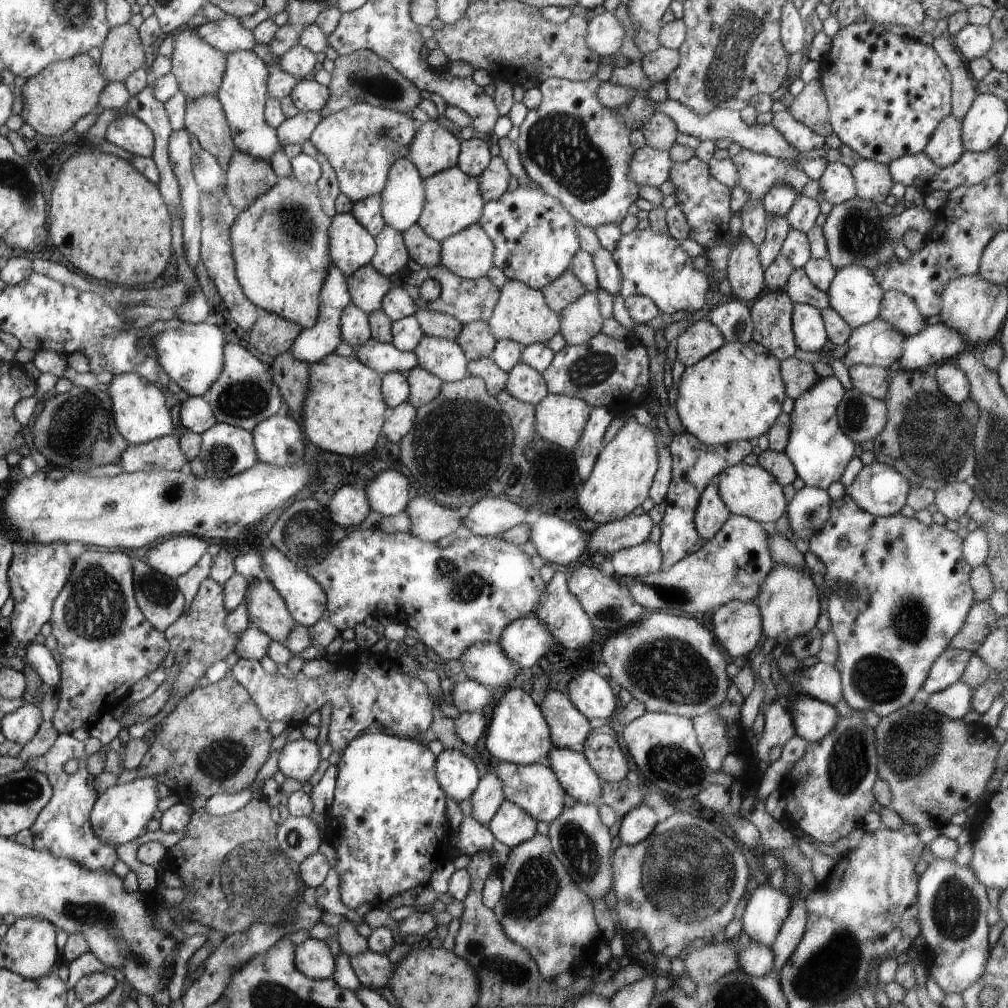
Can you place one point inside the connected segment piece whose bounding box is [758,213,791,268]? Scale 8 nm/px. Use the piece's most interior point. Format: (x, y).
(777, 228)

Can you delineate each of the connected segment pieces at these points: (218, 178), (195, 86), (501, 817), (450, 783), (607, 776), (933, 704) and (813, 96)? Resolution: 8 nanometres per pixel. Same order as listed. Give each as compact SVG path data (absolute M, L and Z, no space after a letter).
M204 149L197 150L192 157L193 173L196 182L200 185L202 191L212 192L220 185L224 186L226 180L226 171L219 165L219 162L209 152Z
M195 28L176 34L173 55L171 56L171 73L179 80L179 90L186 98L195 99L204 95L216 96L227 68L227 55L224 51L216 50L211 44L204 42L196 34Z
M505 800L492 817L488 828L496 840L506 844L508 848L514 848L535 836L536 818L516 803Z
M444 749L438 758L437 778L448 799L462 802L474 794L482 775L478 764L464 751Z
M604 721L596 723L596 728L591 730L584 744L582 753L604 783L621 781L631 776L630 762L620 748L618 736Z
M958 681L939 693L926 694L923 701L938 714L949 719L960 720L971 710L974 691L962 681Z
M819 79L807 82L787 109L798 122L816 134L825 138L832 134L834 128L830 121L830 104Z

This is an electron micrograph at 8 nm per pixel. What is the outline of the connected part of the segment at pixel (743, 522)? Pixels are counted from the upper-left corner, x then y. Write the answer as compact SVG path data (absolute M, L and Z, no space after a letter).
M732 515L726 524L719 530L712 540L706 541L702 549L688 555L682 561L678 561L667 571L658 571L647 574L645 577L620 577L615 575L617 581L628 587L634 599L640 606L646 607L651 611L667 611L673 615L685 614L692 617L693 614L708 614L722 608L730 601L740 601L741 603L752 603L754 598L759 596L763 582L774 568L774 561L771 557L770 541L768 533L758 521Z

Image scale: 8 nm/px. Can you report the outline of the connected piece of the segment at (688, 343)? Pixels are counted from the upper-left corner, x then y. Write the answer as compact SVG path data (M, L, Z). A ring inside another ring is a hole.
M707 318L702 322L692 323L683 334L677 338L677 360L684 366L695 365L704 357L715 353L722 345L726 344L724 334Z

